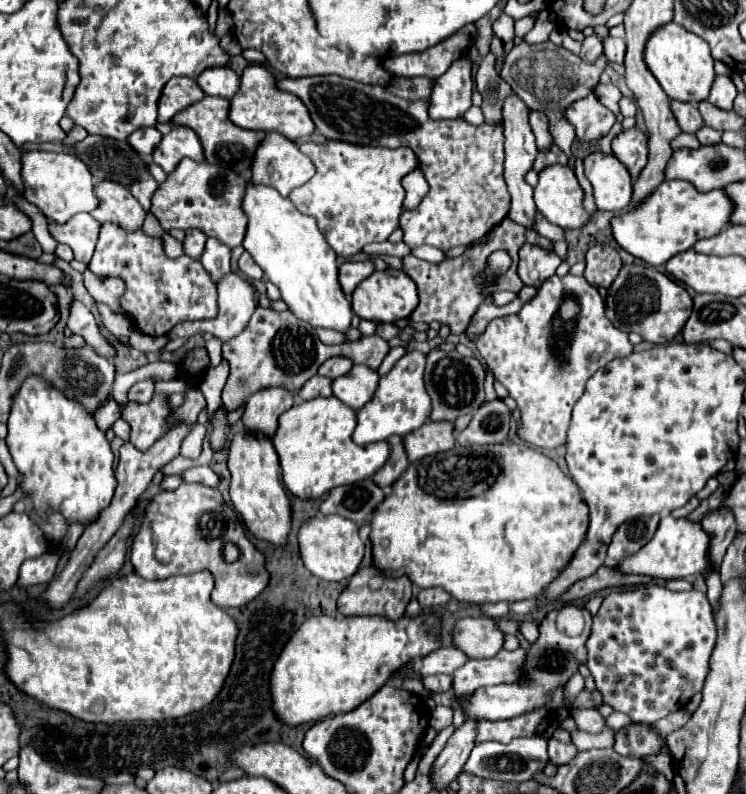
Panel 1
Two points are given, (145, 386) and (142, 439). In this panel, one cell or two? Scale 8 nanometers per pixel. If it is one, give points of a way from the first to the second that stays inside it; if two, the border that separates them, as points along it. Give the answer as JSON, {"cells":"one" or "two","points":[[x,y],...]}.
{"cells":"two","points":[[128,401],[142,404],[149,403],[149,401],[153,398],[153,395],[155,394]]}

